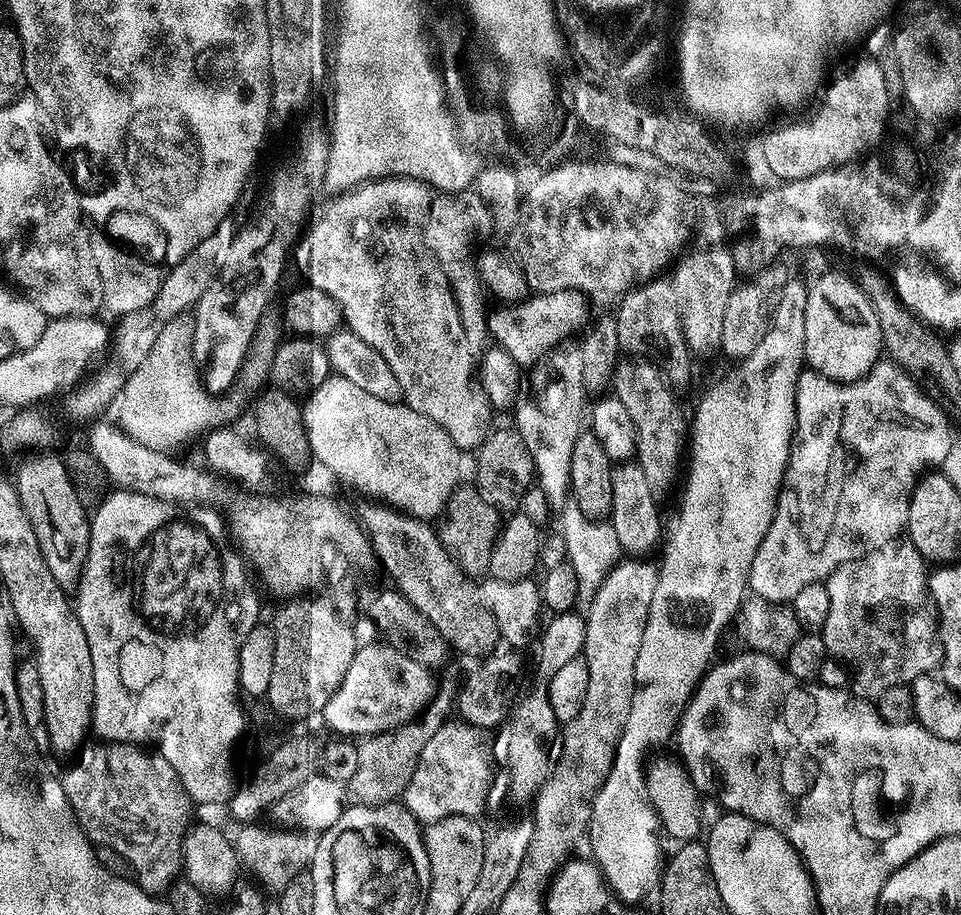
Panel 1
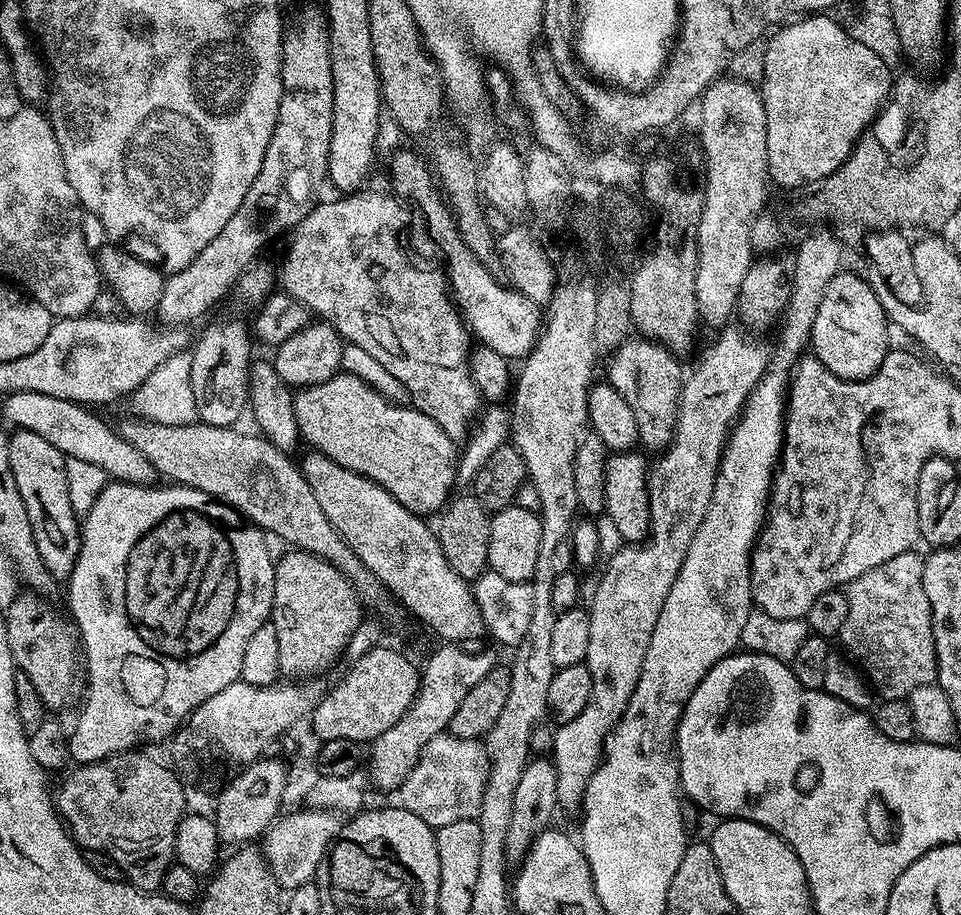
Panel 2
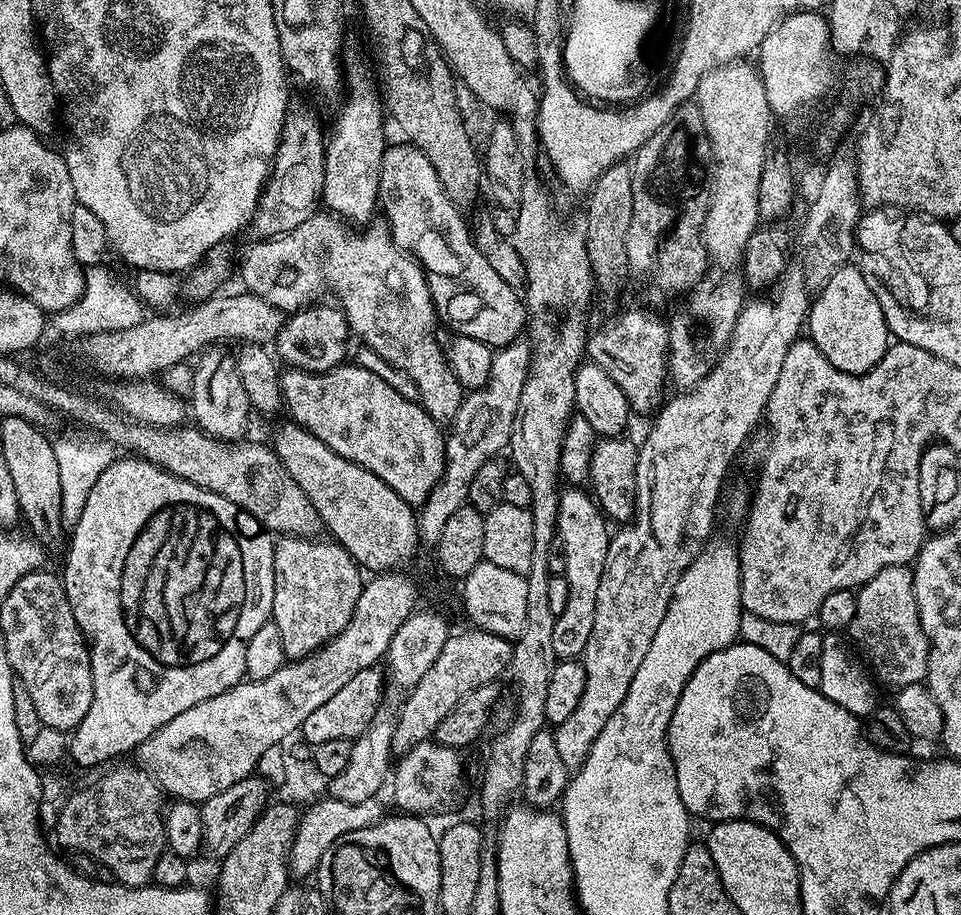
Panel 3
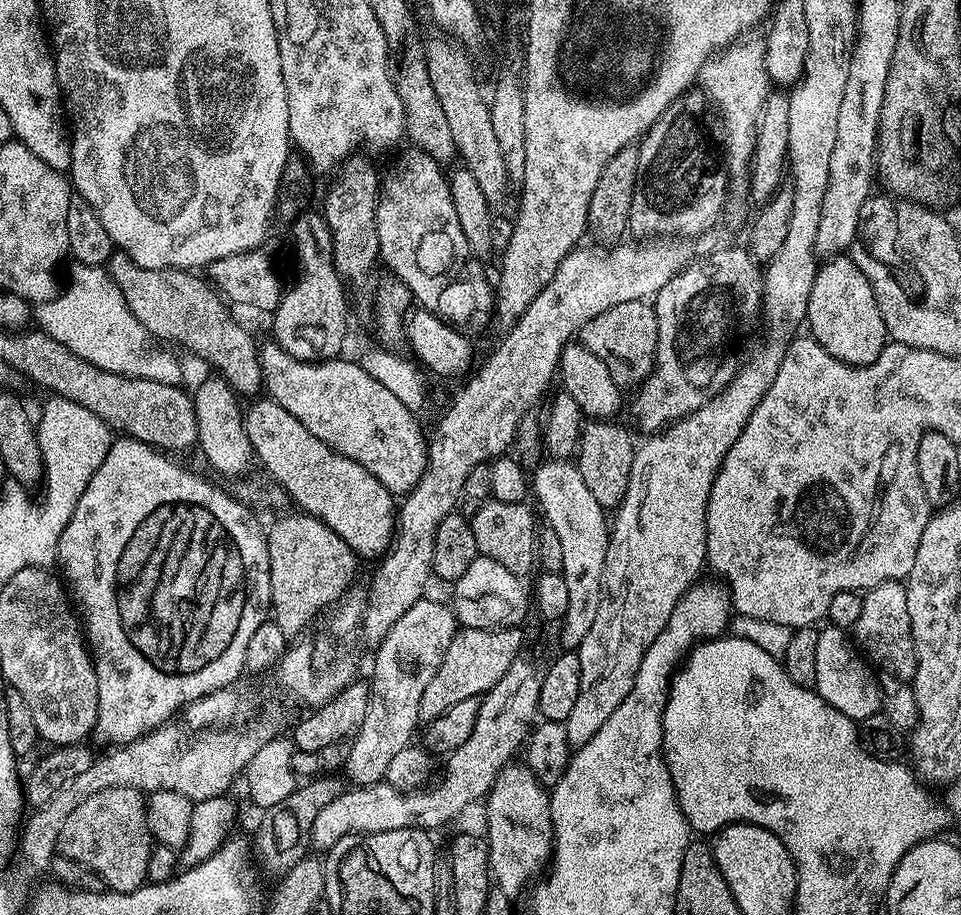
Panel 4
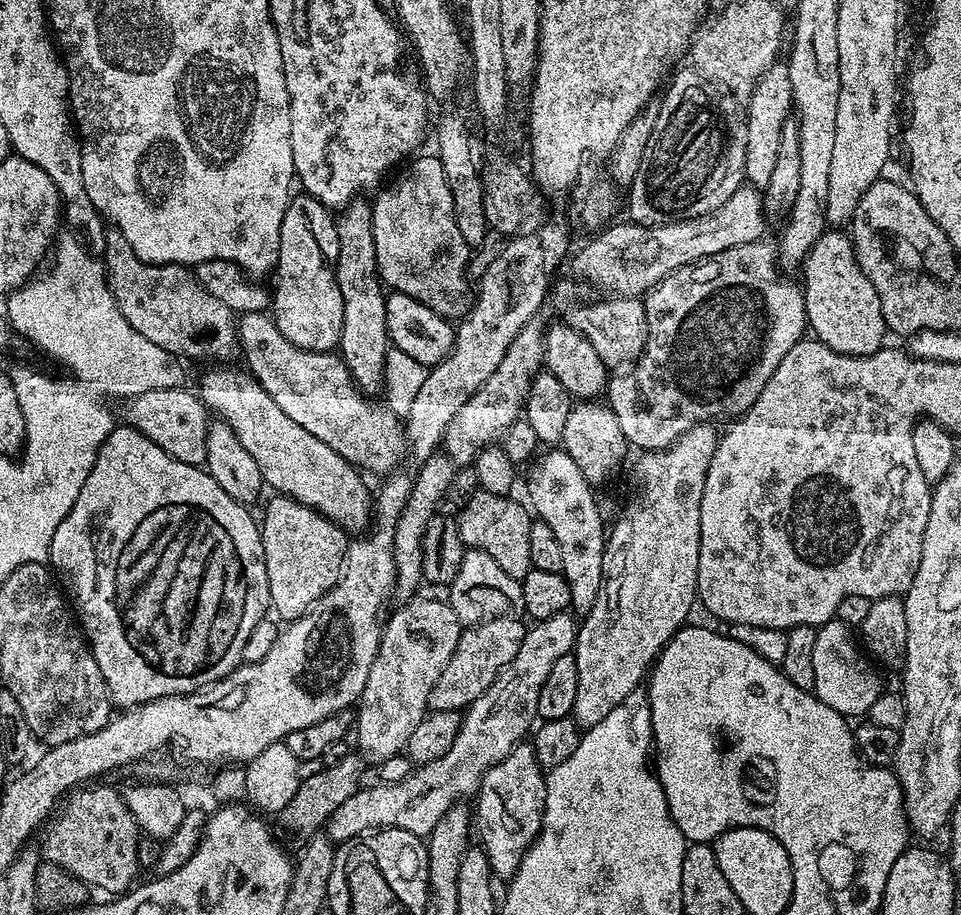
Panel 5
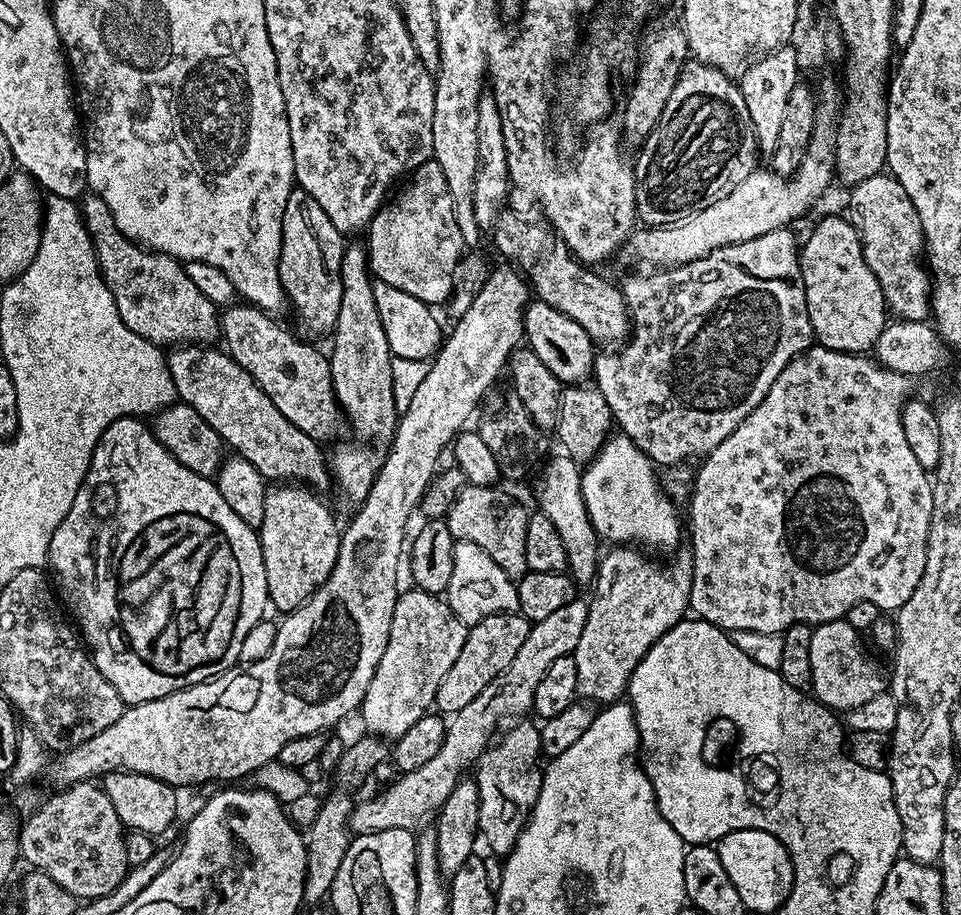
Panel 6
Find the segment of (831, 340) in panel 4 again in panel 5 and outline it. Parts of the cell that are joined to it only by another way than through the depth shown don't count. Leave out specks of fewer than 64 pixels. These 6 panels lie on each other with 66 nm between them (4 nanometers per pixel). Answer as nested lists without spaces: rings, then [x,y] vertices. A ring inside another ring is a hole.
[[[826,230],[814,242],[802,265],[804,309],[811,335],[830,350],[847,356],[873,356],[885,347],[886,329],[878,290],[866,278],[856,261],[851,235],[840,230]]]

